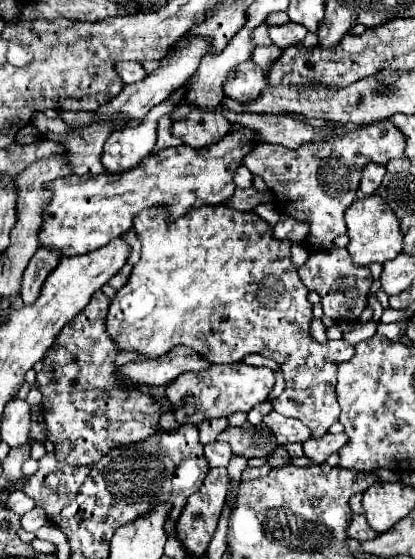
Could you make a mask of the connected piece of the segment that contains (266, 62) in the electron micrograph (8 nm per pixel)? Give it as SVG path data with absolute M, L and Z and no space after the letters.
M269 44L269 46L257 46L255 52L253 52L253 62L255 62L259 68L263 68L265 72L269 72L269 66L271 66L281 54L283 54L283 50L277 48L277 46L273 46L273 44Z

